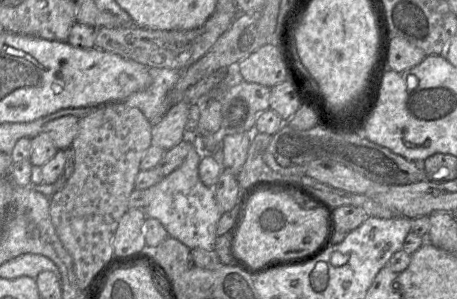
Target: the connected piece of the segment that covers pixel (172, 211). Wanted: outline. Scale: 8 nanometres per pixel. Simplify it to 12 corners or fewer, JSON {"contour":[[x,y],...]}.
{"contour":[[198,141],[143,210],[189,249],[215,250],[223,213]]}

